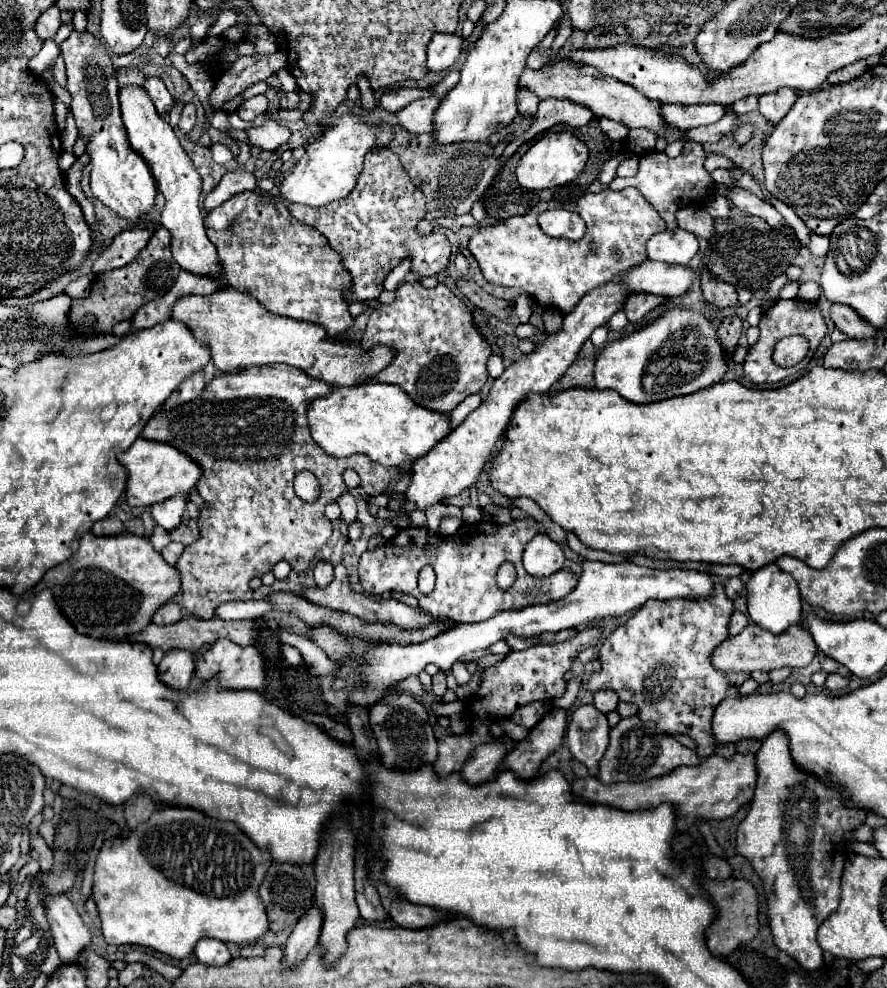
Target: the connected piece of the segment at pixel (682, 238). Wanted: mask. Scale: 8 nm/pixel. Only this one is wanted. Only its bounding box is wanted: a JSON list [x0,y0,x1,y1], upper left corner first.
[646,228,698,264]

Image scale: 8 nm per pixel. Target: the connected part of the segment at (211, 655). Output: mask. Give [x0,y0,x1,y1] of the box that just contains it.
[196,640,264,690]

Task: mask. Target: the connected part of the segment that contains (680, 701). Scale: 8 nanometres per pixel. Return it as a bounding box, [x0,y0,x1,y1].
[588,580,750,760]

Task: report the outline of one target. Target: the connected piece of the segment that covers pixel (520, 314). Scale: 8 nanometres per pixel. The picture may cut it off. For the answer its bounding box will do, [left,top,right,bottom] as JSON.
[514,294,533,324]

